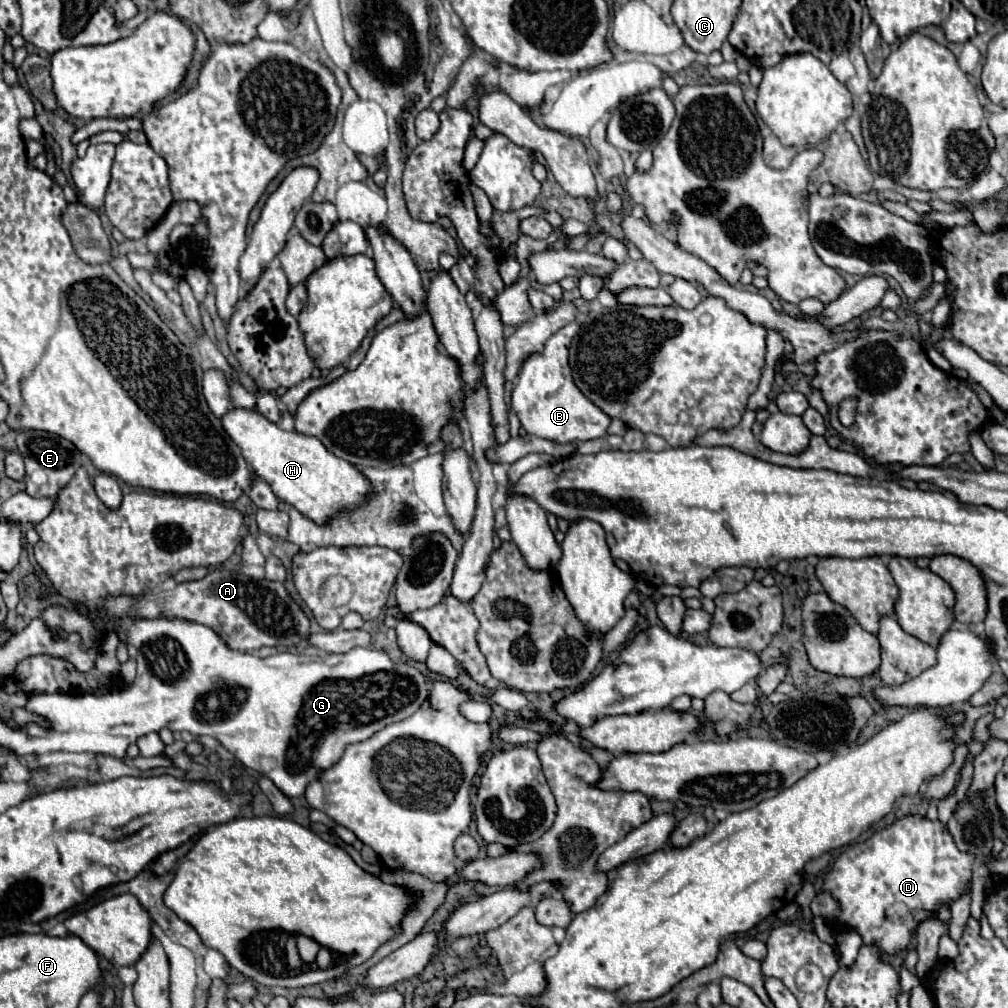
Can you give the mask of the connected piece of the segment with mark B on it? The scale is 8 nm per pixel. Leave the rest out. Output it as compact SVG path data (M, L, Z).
M572 321L572 325L566 325L564 329L556 331L544 345L540 353L532 353L524 359L518 381L512 389L512 409L518 415L522 427L528 431L528 435L560 441L560 443L576 443L576 441L588 441L598 439L606 433L610 425L610 417L580 393L572 381L572 371L568 365L568 345L572 337L578 334L580 323Z

